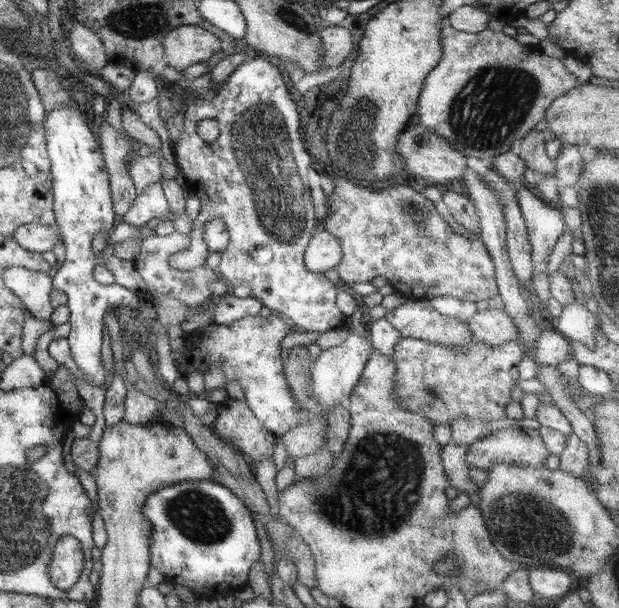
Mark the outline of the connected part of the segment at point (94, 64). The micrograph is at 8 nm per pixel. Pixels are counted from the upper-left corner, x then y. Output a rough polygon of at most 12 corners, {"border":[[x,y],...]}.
{"border":[[79,22],[69,28],[68,52],[89,70],[108,63],[99,36]]}

